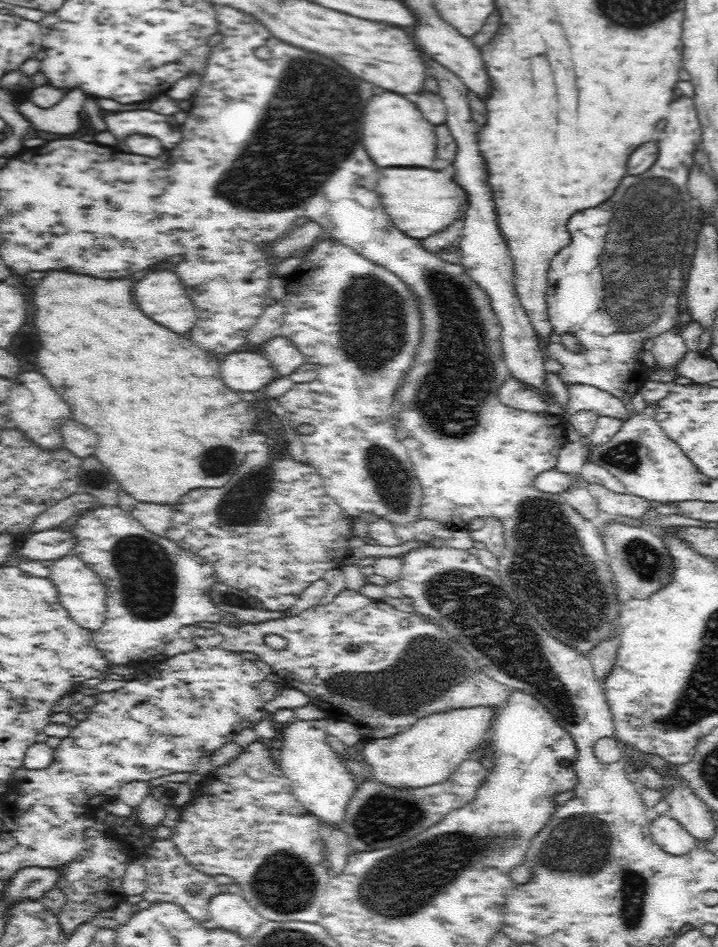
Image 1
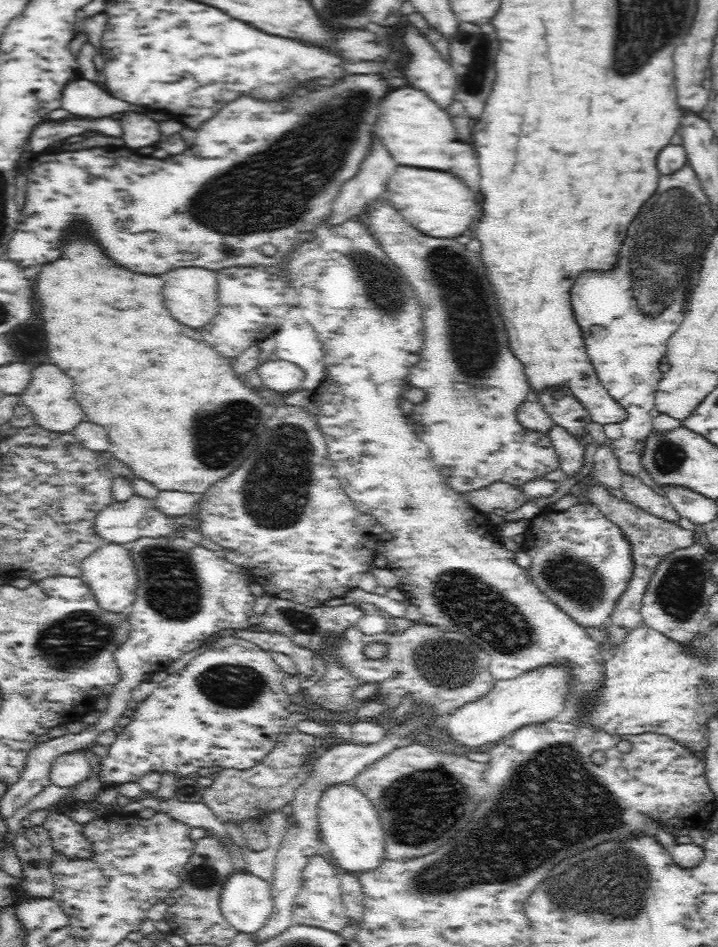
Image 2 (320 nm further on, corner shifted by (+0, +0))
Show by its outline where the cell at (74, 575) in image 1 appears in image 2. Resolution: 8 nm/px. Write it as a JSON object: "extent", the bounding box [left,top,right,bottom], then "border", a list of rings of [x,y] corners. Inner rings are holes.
{"extent":[80,543,137,614],"border":[[[104,543],[102,546],[80,564],[82,573],[81,582],[89,588],[93,600],[98,608],[111,614],[121,614],[125,612],[135,599],[135,588],[137,576],[133,568],[133,560],[129,558],[128,551],[120,544]]]}

